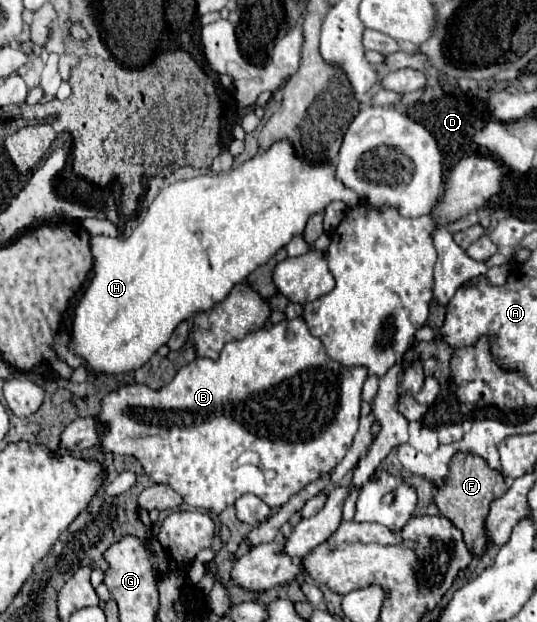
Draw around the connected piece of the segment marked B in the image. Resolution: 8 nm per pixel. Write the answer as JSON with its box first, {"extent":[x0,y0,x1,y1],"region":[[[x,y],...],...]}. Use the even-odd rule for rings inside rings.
{"extent":[94,318,368,514],"region":[[[296,318],[296,320],[282,320],[270,328],[260,328],[256,332],[250,332],[246,334],[242,340],[232,340],[228,342],[220,356],[216,360],[212,358],[196,358],[192,360],[190,364],[182,366],[178,370],[178,374],[174,376],[174,380],[166,386],[162,386],[160,390],[152,390],[148,388],[146,384],[128,384],[128,386],[120,386],[116,390],[110,390],[108,394],[102,396],[102,402],[100,402],[100,412],[94,416],[94,420],[102,426],[100,426],[100,452],[112,452],[112,454],[132,454],[136,456],[146,474],[158,482],[158,484],[168,484],[172,490],[176,490],[184,502],[188,506],[198,506],[198,508],[204,508],[212,514],[220,514],[226,506],[234,504],[236,498],[240,498],[242,494],[254,494],[258,496],[260,500],[264,500],[270,508],[280,508],[282,504],[286,504],[294,494],[298,494],[306,484],[314,482],[316,478],[320,478],[322,474],[330,472],[346,454],[346,450],[350,448],[356,432],[358,432],[358,422],[360,422],[360,404],[362,404],[362,386],[364,386],[364,380],[368,376],[368,370],[364,366],[356,366],[356,368],[348,368],[348,366],[340,366],[338,362],[330,360],[324,352],[324,346],[322,342],[312,336],[308,332],[308,326],[304,322],[304,318]],[[286,330],[292,332],[292,338],[286,336]],[[242,452],[256,452],[260,456],[260,464],[262,468],[260,470],[254,470],[254,468],[244,468],[244,466],[238,466],[234,468],[234,462],[238,460],[238,456]],[[266,470],[270,470],[274,476],[268,480],[266,478]]]}

